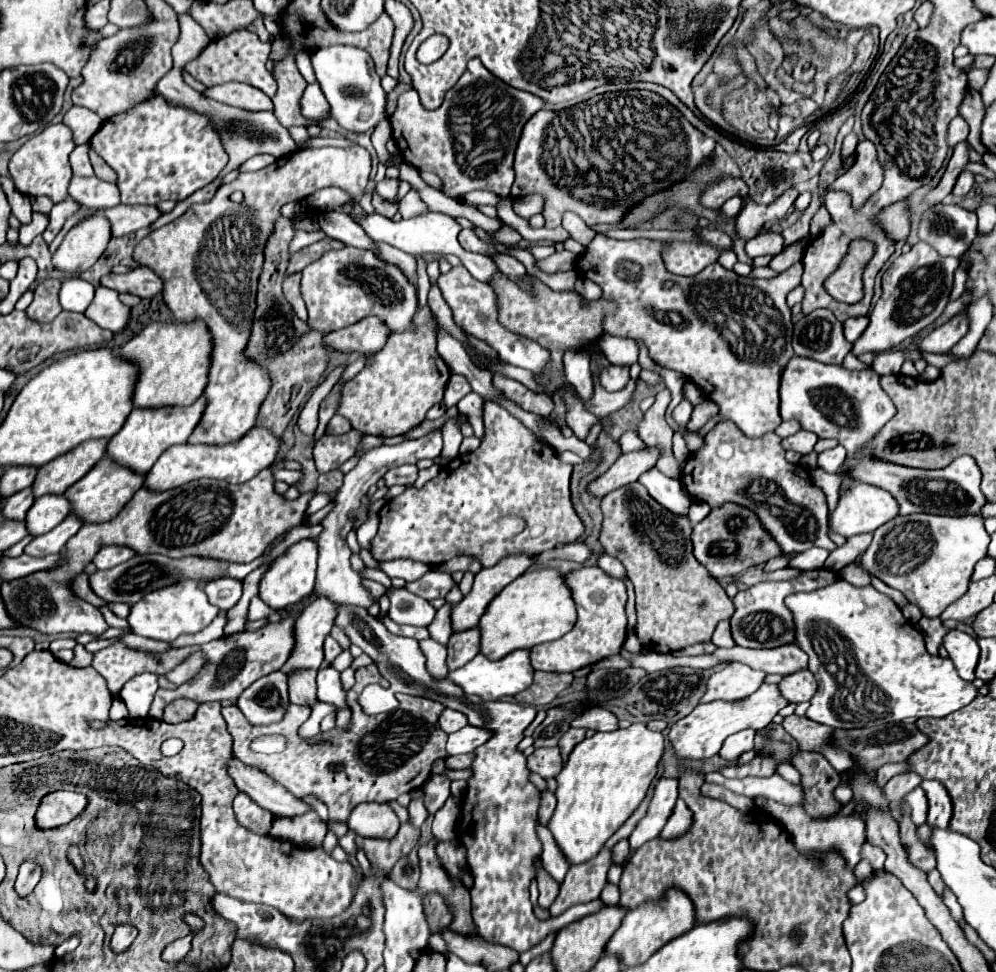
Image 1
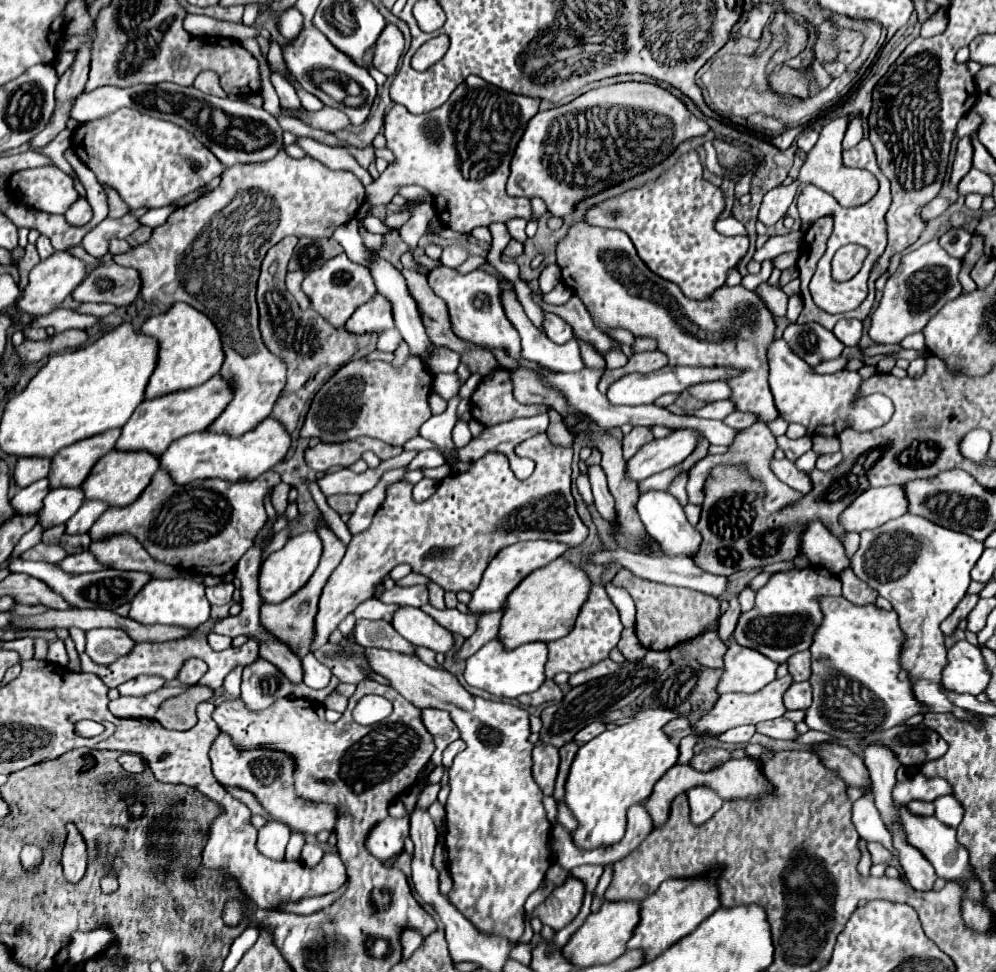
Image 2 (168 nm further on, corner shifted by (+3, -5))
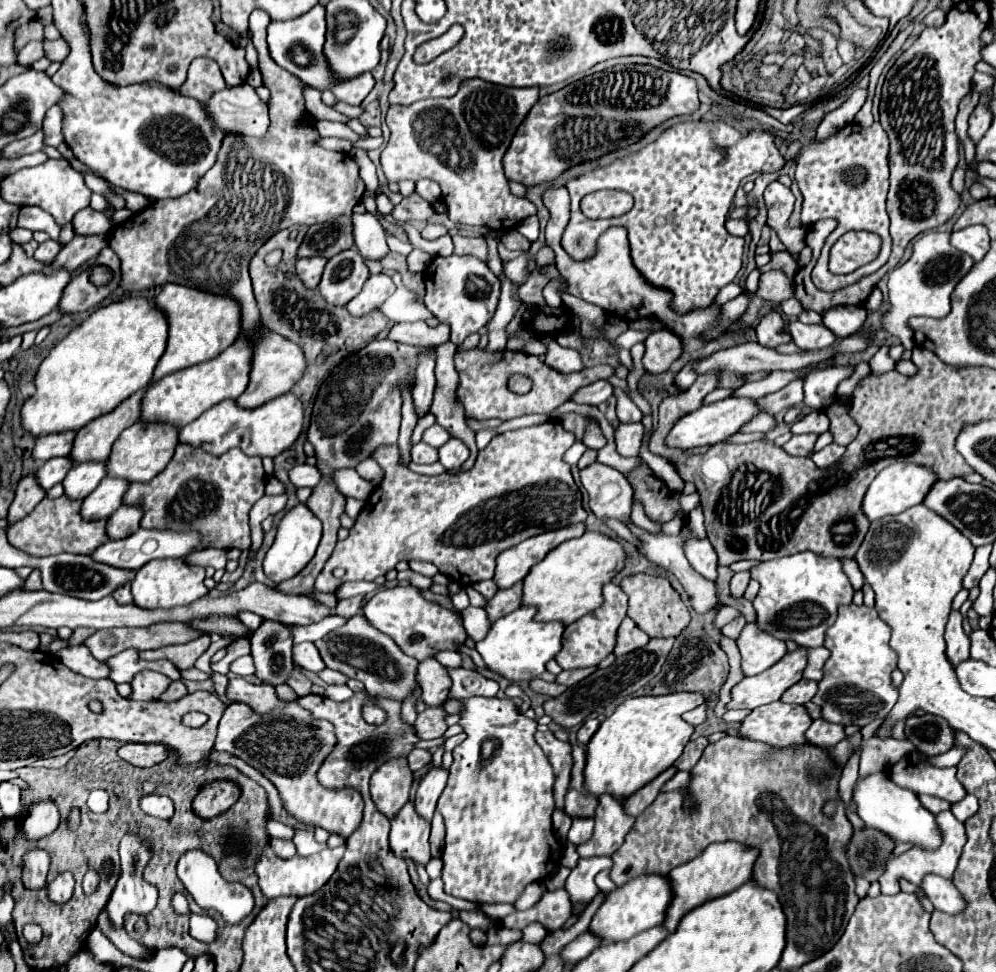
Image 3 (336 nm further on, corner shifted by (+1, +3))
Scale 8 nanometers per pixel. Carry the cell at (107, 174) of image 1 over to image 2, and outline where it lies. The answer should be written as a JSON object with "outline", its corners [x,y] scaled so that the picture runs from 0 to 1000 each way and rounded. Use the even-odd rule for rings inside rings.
{"outline":[[[105,193],[107,204],[109,204],[109,222],[111,224],[121,224],[130,218],[130,212],[121,206],[121,202],[117,202],[117,198],[113,198],[111,193]]]}

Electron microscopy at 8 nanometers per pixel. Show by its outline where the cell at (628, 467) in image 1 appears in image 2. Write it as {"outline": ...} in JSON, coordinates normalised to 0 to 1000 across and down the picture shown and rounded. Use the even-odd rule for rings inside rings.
{"outline":[[[686,440],[686,442],[676,442],[676,447],[668,451],[654,453],[630,475],[632,492],[644,496],[658,486],[684,477],[700,461],[700,455],[704,451],[706,447],[702,442]]]}

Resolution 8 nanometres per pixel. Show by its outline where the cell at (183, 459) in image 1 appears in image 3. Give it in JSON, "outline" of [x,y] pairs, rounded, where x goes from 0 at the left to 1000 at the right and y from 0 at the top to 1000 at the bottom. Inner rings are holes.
{"outline":[[[284,405],[256,422],[244,422],[234,412],[224,412],[224,416],[218,416],[216,420],[204,424],[204,428],[188,436],[188,440],[182,440],[180,455],[200,459],[214,469],[222,469],[232,461],[240,461],[248,469],[276,471],[284,463],[292,461],[292,457],[302,447],[302,440],[304,440],[304,418],[294,405]]]}

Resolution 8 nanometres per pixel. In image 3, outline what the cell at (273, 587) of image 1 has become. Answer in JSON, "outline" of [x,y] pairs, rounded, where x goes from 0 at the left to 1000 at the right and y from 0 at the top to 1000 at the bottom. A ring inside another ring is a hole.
{"outline":[[[300,519],[294,525],[290,525],[286,529],[286,533],[280,537],[278,553],[264,576],[266,593],[274,601],[280,601],[284,597],[290,597],[298,588],[302,588],[306,584],[306,580],[312,578],[312,572],[316,572],[316,566],[318,566],[320,556],[322,556],[322,547],[324,547],[324,541],[320,539],[320,535],[314,531],[314,527],[306,519]]]}

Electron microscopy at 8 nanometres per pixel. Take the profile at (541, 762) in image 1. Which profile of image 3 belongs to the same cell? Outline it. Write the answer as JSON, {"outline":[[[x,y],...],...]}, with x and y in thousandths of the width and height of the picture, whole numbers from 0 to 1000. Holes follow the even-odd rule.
{"outline":[[[553,751],[539,753],[537,761],[555,788],[555,794],[557,794],[557,827],[559,827],[559,831],[563,831],[565,819],[569,817],[569,811],[571,811],[571,794],[573,794],[573,786],[575,786],[573,765],[559,761]]]}

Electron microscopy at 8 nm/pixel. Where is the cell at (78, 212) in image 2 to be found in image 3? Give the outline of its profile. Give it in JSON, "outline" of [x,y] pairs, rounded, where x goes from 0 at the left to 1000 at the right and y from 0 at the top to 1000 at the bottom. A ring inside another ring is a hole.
{"outline":[[[87,212],[73,222],[73,235],[77,241],[107,241],[109,228],[101,218]]]}

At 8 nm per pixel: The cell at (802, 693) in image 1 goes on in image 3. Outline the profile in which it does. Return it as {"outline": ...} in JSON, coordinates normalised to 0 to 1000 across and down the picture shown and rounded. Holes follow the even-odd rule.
{"outline":[[[806,698],[800,704],[796,704],[792,710],[788,710],[788,714],[784,716],[784,720],[786,722],[792,722],[792,724],[808,724],[818,714],[820,714],[820,702]]]}

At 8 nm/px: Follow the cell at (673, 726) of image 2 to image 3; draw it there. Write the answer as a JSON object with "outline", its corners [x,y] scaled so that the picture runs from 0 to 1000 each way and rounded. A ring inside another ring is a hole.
{"outline":[[[708,724],[700,726],[700,728],[694,730],[694,733],[688,733],[688,735],[686,735],[686,741],[692,743],[692,745],[696,745],[696,747],[708,743]]]}

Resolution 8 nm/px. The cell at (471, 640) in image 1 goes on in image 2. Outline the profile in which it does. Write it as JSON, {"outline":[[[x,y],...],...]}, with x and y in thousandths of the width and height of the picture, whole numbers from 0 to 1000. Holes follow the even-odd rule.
{"outline":[[[501,626],[501,628],[497,628],[497,630],[487,630],[487,632],[481,636],[479,650],[477,650],[473,656],[469,656],[467,663],[465,663],[465,667],[459,671],[459,677],[461,677],[461,679],[469,679],[469,677],[475,675],[485,663],[489,663],[491,658],[499,656],[505,630],[507,630],[507,626]]]}

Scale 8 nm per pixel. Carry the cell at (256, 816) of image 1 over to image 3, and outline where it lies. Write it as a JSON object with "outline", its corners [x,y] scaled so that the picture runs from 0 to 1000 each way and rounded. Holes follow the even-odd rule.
{"outline":[[[268,844],[268,858],[272,862],[294,862],[294,852],[290,852],[288,848],[284,846],[278,846],[278,844]]]}

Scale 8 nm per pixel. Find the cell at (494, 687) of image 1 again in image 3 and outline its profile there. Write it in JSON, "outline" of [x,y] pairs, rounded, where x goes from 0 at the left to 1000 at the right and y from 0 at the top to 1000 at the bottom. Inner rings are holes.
{"outline":[[[527,623],[519,626],[517,630],[501,636],[493,644],[489,654],[477,663],[479,671],[483,673],[487,685],[493,691],[497,691],[513,702],[523,702],[523,700],[531,702],[547,691],[547,683],[563,667],[563,652],[565,652],[567,644],[559,642],[559,640],[543,642],[543,640],[537,640],[535,634],[537,634],[537,626],[527,626]]]}

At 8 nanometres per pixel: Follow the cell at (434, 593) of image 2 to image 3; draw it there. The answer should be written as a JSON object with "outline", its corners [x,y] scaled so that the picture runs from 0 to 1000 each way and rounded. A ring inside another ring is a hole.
{"outline":[[[411,578],[411,582],[413,582],[413,586],[425,591],[429,595],[435,595],[437,591],[441,591],[441,586],[433,578]]]}

